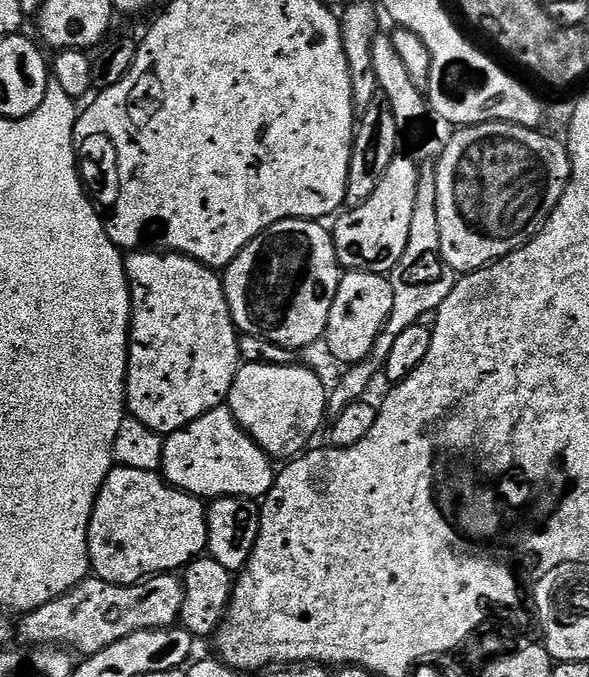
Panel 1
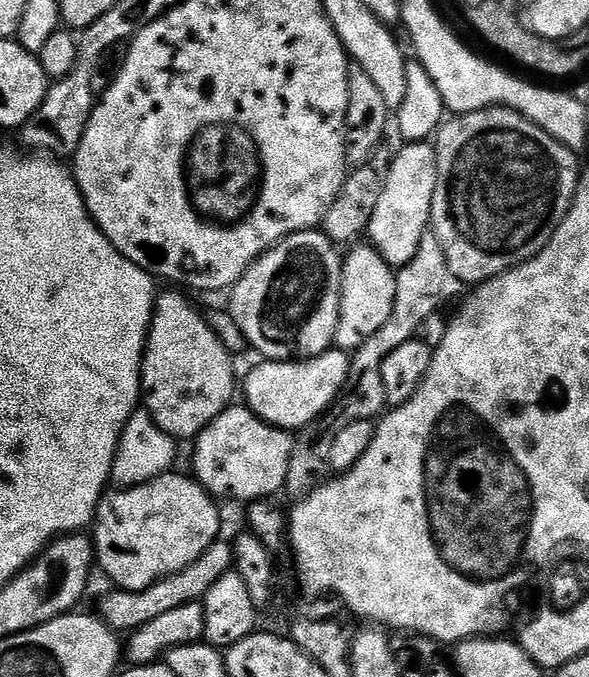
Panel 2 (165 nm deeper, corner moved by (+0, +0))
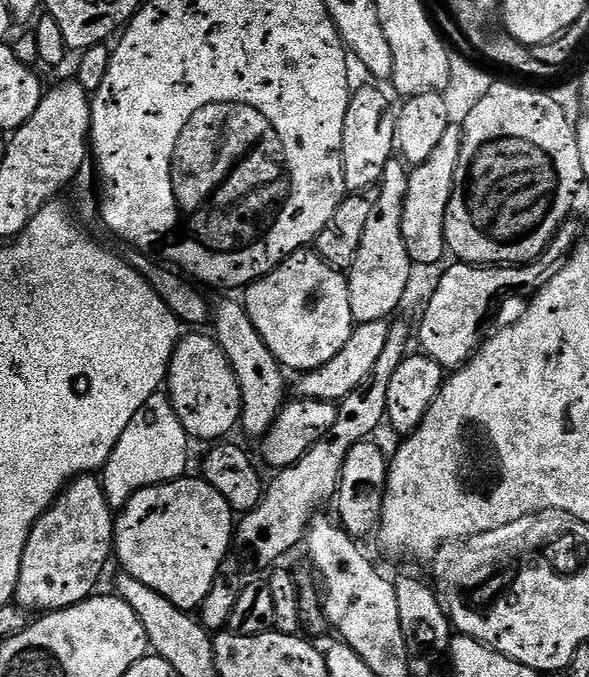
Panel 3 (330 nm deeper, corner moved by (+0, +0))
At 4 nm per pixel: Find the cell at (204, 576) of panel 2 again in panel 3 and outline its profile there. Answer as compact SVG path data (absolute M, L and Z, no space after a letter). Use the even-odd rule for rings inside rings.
M392 324L388 329L386 348L374 362L374 370L368 379L359 384L344 400L339 401L338 411L334 418L334 426L327 436L323 436L298 462L289 468L281 468L276 476L267 485L264 497L260 499L257 508L252 509L239 521L234 536L254 559L260 564L272 564L280 560L291 548L301 547L302 541L307 537L308 525L317 519L320 507L331 501L338 490L338 482L342 474L342 462L346 454L358 442L369 439L385 423L388 411L386 410L386 390L390 386L390 378L394 378L394 370L409 355L408 328L404 324Z

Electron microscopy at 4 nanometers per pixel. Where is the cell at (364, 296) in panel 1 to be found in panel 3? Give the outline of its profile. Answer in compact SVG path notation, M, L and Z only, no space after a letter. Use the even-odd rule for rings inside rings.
M399 159L389 160L378 185L378 202L374 202L374 211L362 233L362 246L358 246L358 254L347 273L350 310L356 324L387 321L388 315L403 302L408 292L414 271L402 238L402 210L406 202L408 173L409 169Z

